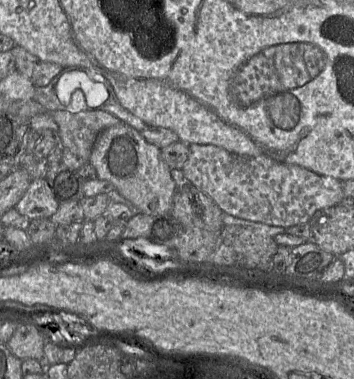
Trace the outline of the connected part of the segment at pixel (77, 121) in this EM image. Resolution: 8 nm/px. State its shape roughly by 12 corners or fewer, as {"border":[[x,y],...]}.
{"border":[[99,109],[49,113],[62,147],[87,161],[99,133],[122,122]]}

